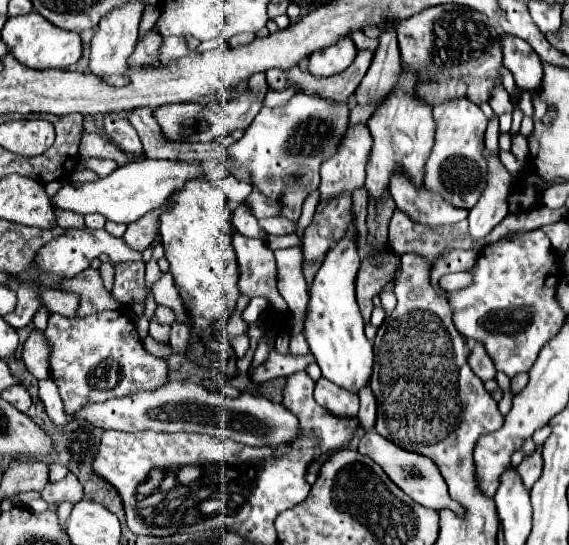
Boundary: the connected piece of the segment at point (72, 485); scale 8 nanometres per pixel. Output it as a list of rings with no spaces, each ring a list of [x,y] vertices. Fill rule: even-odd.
[[[69,472],[63,480],[49,482],[43,488],[41,496],[47,502],[71,502],[71,504],[77,504],[79,500],[83,500],[83,486],[75,478],[75,474]]]

